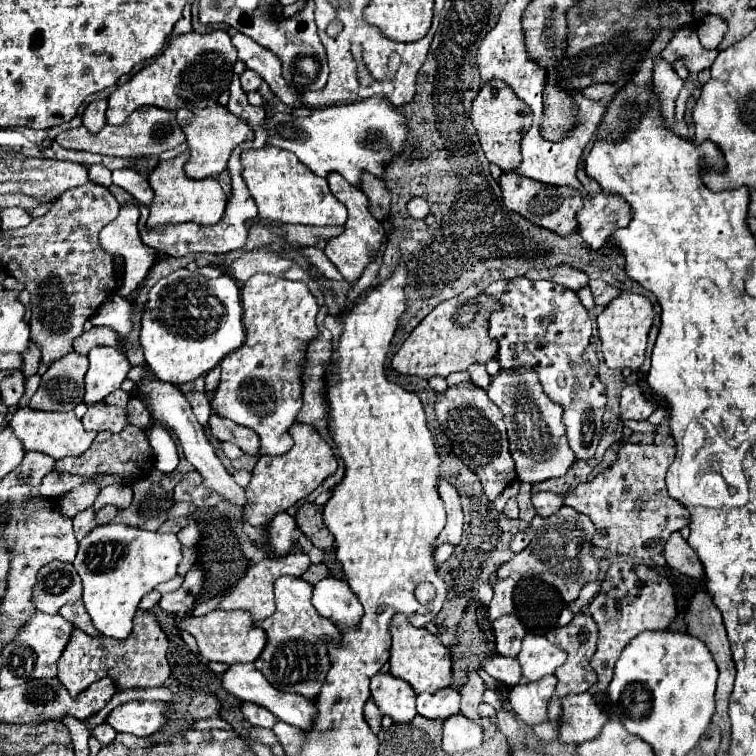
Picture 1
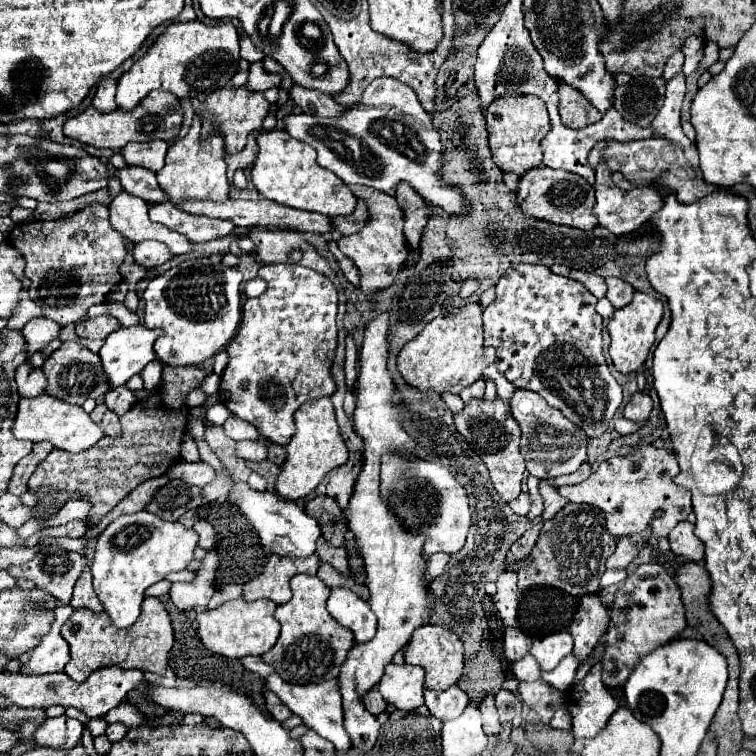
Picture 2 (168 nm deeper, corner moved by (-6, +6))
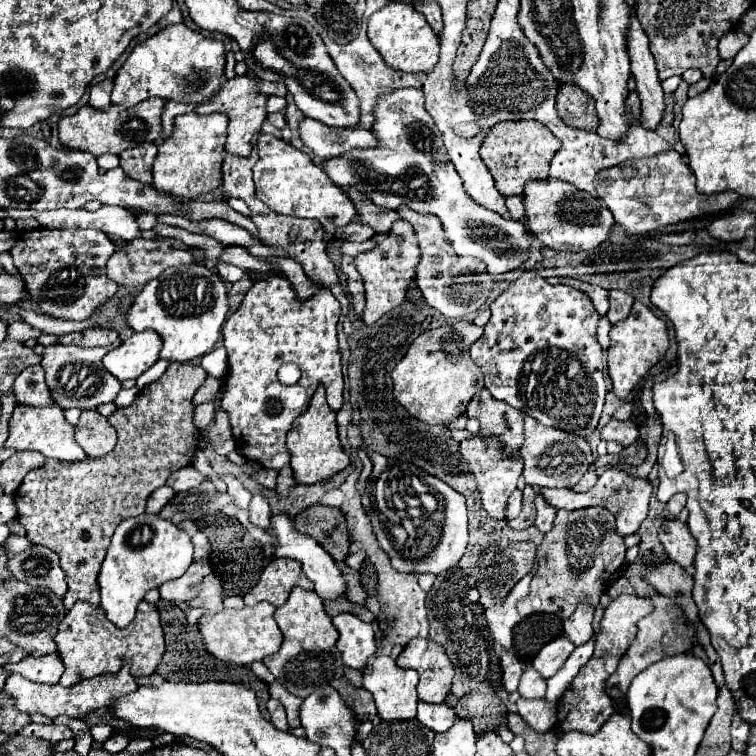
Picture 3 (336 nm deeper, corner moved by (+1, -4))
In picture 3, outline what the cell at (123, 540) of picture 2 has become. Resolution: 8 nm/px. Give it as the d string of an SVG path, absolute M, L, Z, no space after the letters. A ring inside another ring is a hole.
M147 513L121 521L113 533L97 579L105 617L117 627L127 627L133 621L137 605L143 601L145 593L157 589L165 581L181 577L191 563L193 543L189 535L171 521L163 521L157 515Z

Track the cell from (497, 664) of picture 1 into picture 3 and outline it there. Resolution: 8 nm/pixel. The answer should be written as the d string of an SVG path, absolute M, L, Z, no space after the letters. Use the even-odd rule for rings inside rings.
M533 665L525 667L517 691L519 691L521 697L527 697L527 699L545 697L545 679L533 669Z

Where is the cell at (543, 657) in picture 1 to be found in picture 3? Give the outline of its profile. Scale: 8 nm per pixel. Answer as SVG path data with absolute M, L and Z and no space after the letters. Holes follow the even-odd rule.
M559 637L551 643L547 643L537 657L533 659L533 667L541 673L541 677L549 679L551 675L555 675L559 671L559 667L567 661L567 657L573 653L575 645L567 639L567 637Z

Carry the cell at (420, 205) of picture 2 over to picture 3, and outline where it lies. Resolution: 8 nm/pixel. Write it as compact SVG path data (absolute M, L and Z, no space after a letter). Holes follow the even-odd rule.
M399 207L397 209L399 217L409 221L415 229L415 235L419 239L419 251L421 259L417 265L417 287L421 289L425 301L441 311L447 319L459 319L469 313L475 313L485 307L485 301L489 299L489 293L493 289L493 277L487 273L485 263L473 257L461 259L455 251L453 245L445 239L445 231L441 227L441 221L435 215L423 215L417 213L409 207ZM455 285L465 285L465 287L455 287Z

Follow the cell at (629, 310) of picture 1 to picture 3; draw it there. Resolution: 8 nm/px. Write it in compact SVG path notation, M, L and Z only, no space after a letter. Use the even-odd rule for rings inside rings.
M635 301L633 309L629 313L627 319L623 319L621 323L615 323L611 327L611 345L609 345L609 357L607 357L607 367L609 367L609 377L613 383L613 391L619 399L625 399L631 389L639 383L639 379L643 379L649 369L653 365L657 365L657 361L665 355L669 341L667 341L667 325L663 319L659 319L649 307L645 307L643 303Z

